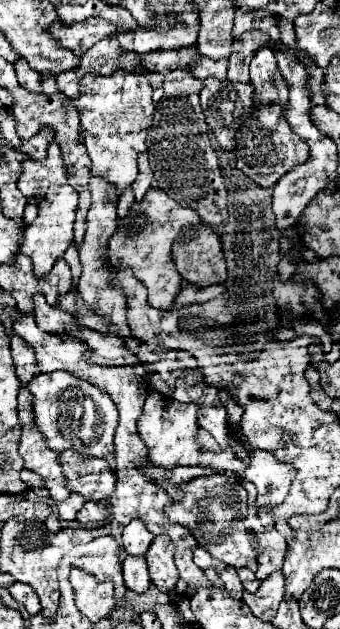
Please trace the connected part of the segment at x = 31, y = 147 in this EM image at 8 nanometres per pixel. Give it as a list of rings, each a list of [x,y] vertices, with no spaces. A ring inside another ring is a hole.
[[[44,125],[44,129],[40,129],[40,133],[36,133],[32,139],[26,139],[22,141],[20,145],[20,151],[24,155],[28,155],[32,161],[46,161],[46,149],[48,145],[54,141],[52,137],[52,129],[48,129]]]

